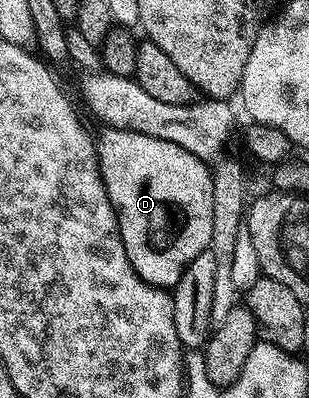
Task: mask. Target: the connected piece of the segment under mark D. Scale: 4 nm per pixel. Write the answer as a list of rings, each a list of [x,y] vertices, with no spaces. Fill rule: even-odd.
[[[104,128],[101,131],[100,138],[98,134],[94,142],[96,159],[100,165],[100,179],[104,182],[104,188],[108,193],[110,204],[116,209],[116,226],[120,230],[120,239],[126,250],[126,256],[130,260],[134,272],[146,284],[157,288],[175,288],[182,276],[184,267],[190,265],[203,250],[209,249],[211,244],[211,229],[214,219],[213,171],[210,169],[209,163],[202,161],[201,158],[194,156],[190,152],[186,152],[186,148],[182,148],[178,144],[170,144],[170,140],[158,140],[154,136],[146,136],[129,130]]]

